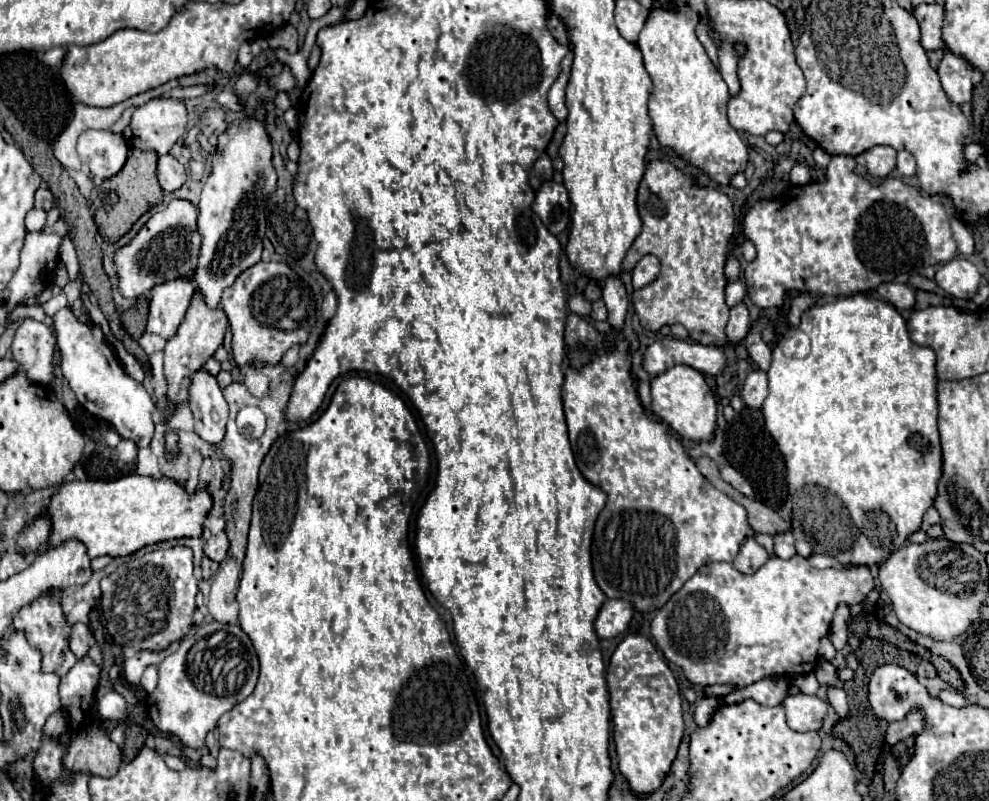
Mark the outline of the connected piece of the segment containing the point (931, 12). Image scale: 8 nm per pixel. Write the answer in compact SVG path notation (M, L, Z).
M938 3L932 5L918 5L914 9L914 17L920 25L922 37L920 45L926 51L938 51L944 49L944 39L942 39L942 25L944 25L944 7Z

